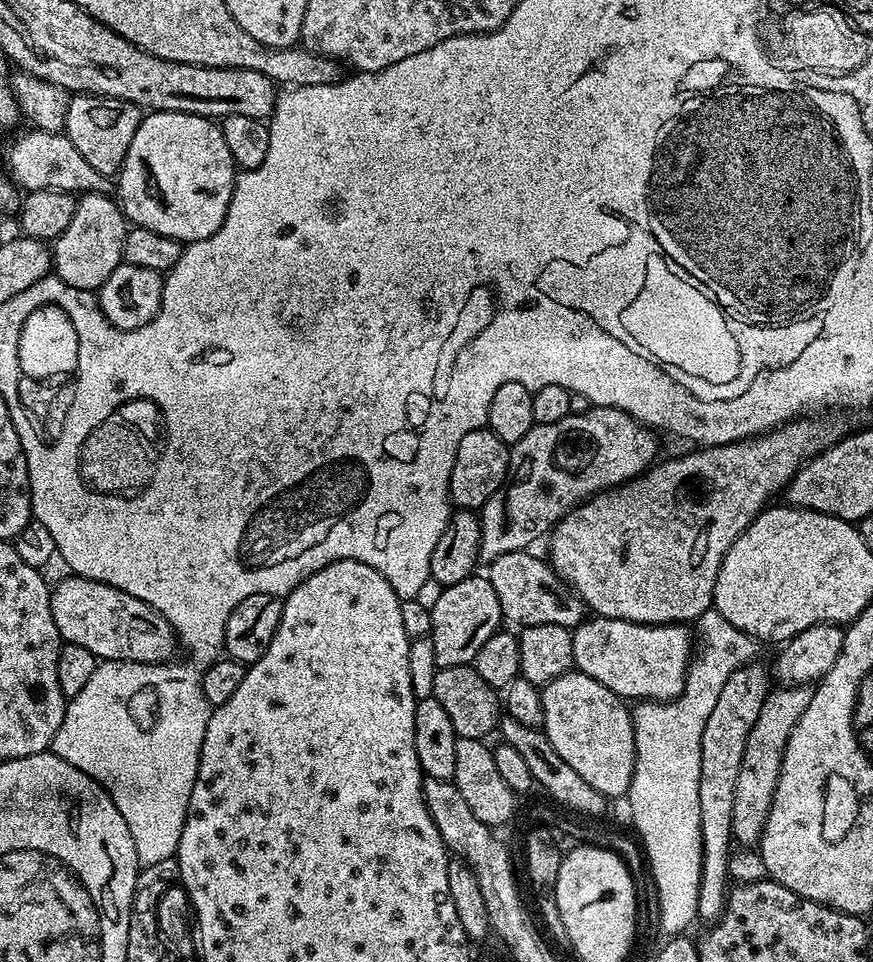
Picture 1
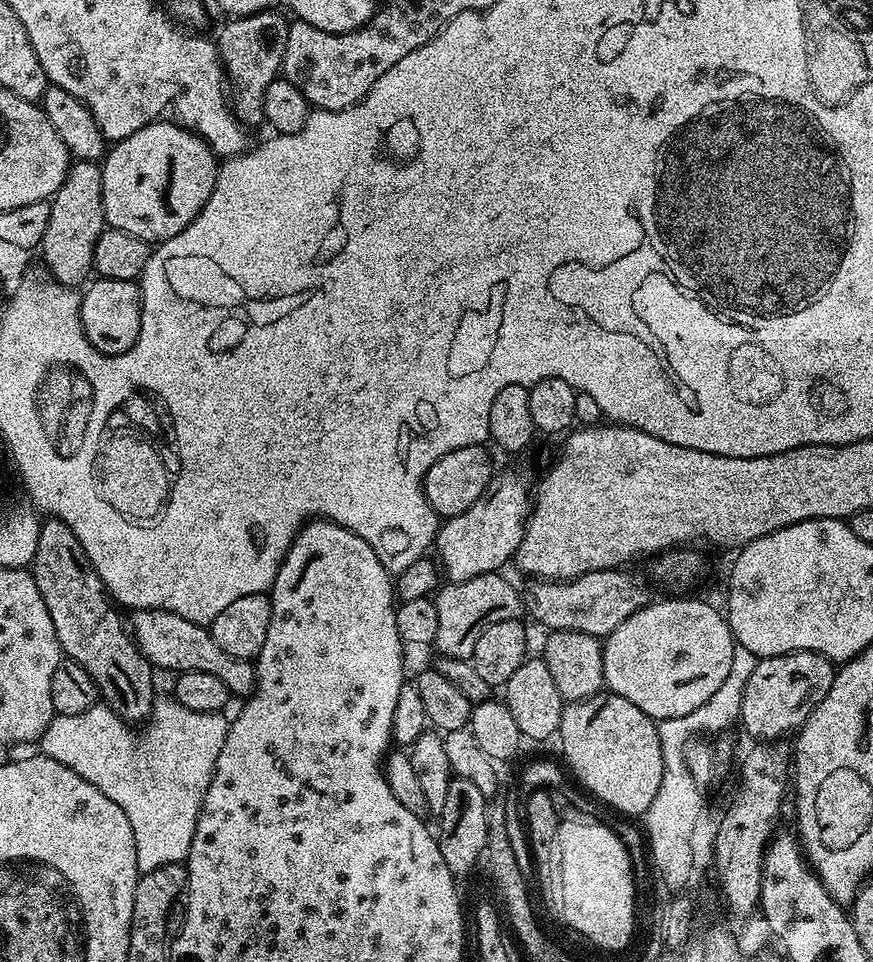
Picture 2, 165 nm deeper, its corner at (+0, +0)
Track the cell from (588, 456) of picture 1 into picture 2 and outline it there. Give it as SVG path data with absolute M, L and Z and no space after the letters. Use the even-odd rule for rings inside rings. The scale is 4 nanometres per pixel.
M504 472L501 476L499 473L470 510L447 517L437 528L434 552L437 552L435 555L443 575L457 584L482 574L500 572L503 564L515 557L524 537L524 525L532 514L533 503L534 496L526 477L515 476L512 472Z

